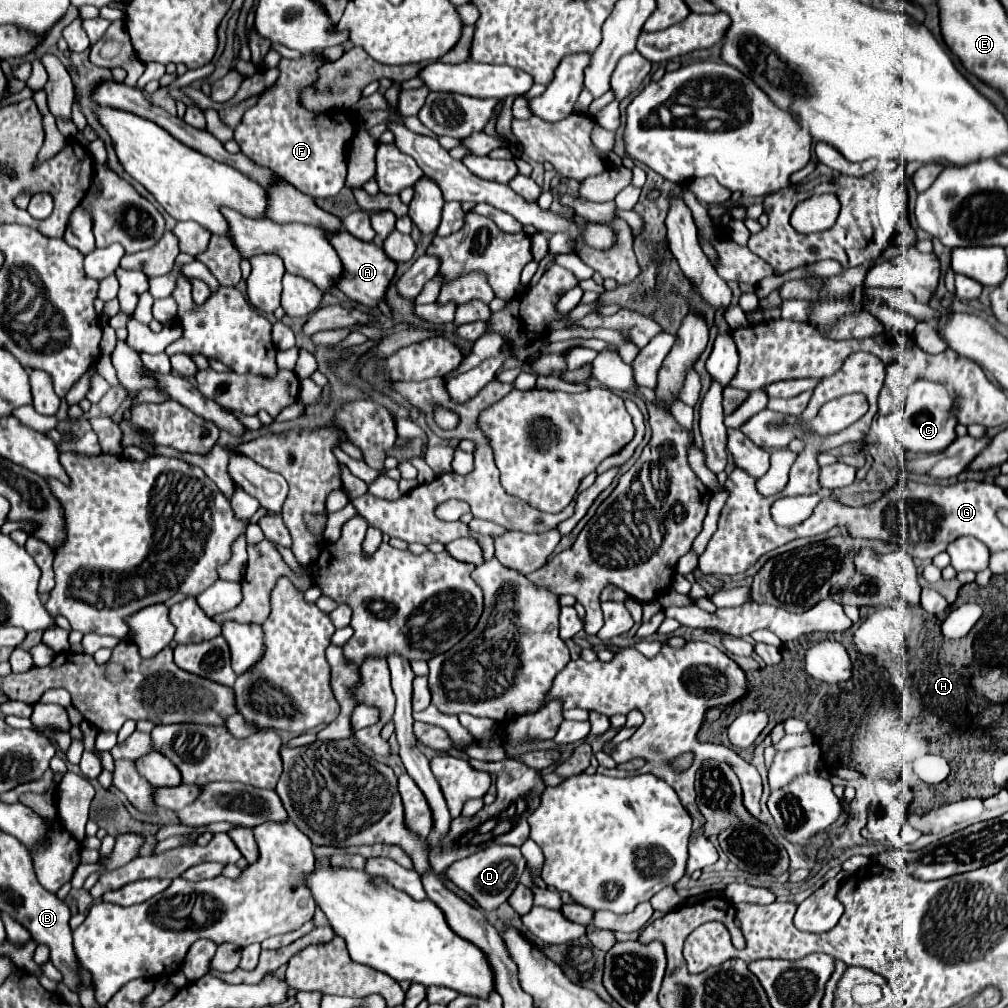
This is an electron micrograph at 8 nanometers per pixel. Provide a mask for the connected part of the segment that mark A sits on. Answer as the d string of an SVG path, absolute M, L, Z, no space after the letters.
M340 229L338 233L326 233L326 239L338 251L338 257L340 257L342 269L344 269L334 279L334 285L338 285L338 289L346 297L350 297L350 299L354 299L354 301L358 301L358 303L362 303L362 305L366 305L370 309L378 307L380 301L384 301L384 293L388 289L390 279L394 277L394 271L396 271L394 261L390 261L386 257L386 253L382 253L382 249L378 245L358 241L356 237L352 237L350 233L346 233L344 229Z

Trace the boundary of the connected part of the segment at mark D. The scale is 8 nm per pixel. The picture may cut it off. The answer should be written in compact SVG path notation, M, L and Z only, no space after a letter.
M490 845L466 859L454 863L452 867L448 867L446 877L450 881L454 881L460 889L470 893L484 911L494 911L494 909L498 909L498 905L502 905L510 897L514 887L520 883L520 875L524 873L524 867L526 867L526 861L518 847Z

